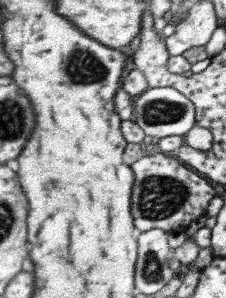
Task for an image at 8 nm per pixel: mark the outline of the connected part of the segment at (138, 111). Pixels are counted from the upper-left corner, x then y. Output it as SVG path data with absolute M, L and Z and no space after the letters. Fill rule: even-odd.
M148 87L132 99L131 120L145 136L183 136L194 125L193 103L177 89Z

